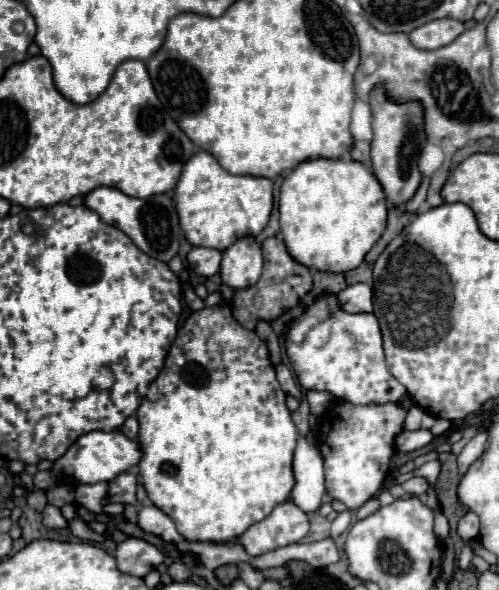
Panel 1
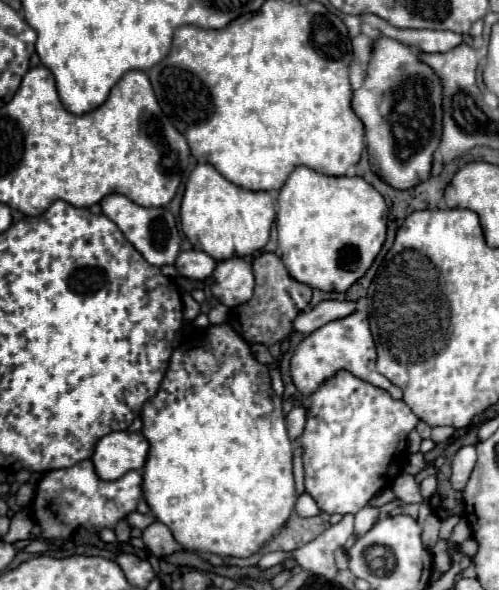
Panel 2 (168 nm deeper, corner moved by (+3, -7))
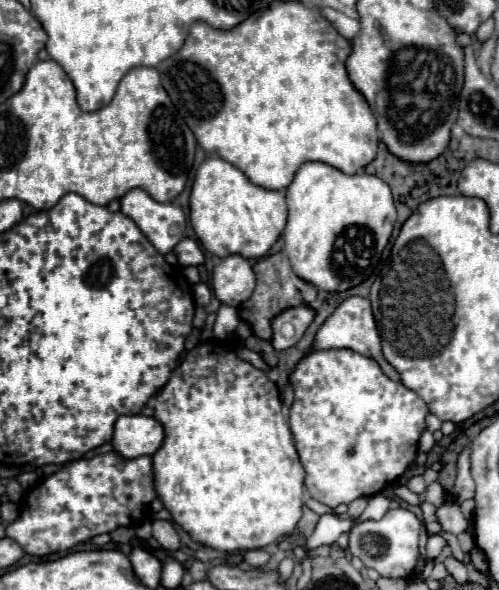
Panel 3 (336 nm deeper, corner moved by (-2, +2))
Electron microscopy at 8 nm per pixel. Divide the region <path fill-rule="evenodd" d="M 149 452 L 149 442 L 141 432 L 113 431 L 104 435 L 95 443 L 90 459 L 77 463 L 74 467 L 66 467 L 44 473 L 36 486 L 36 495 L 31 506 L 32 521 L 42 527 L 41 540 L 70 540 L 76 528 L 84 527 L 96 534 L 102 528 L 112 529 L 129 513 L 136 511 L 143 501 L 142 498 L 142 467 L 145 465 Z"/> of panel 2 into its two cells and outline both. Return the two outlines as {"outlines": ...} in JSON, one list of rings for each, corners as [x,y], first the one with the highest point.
{"outlines":[[[[113,431],[95,443],[90,460],[104,482],[117,481],[129,471],[142,470],[149,442],[141,432]]],[[[90,459],[77,463],[74,467],[66,467],[44,473],[36,488],[36,495],[31,506],[32,521],[42,527],[41,540],[70,540],[76,528],[84,527],[96,534],[102,528],[112,529],[129,513],[136,511],[143,501],[142,472],[129,471],[117,481],[104,482],[95,474]]]]}

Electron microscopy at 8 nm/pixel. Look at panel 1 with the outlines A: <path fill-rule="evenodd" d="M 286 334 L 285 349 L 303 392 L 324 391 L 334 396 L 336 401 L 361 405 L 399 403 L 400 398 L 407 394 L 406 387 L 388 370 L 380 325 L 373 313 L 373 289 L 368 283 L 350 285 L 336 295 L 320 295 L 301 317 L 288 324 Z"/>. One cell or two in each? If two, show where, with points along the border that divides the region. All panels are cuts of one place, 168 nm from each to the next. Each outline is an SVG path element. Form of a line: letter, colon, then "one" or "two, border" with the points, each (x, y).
A: two, border (335, 295), (336, 302), (345, 311), (372, 313)

